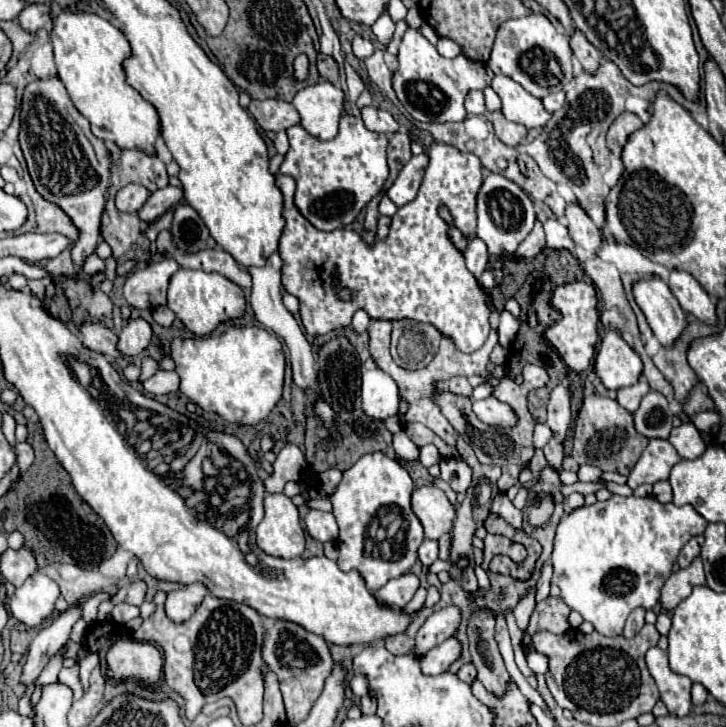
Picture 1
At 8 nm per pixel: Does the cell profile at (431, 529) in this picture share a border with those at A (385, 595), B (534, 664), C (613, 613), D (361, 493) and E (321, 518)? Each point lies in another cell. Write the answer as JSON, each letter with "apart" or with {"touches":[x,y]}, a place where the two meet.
{"A":"apart","B":"apart","C":"apart","D":{"touches":[415,514]},"E":"apart"}

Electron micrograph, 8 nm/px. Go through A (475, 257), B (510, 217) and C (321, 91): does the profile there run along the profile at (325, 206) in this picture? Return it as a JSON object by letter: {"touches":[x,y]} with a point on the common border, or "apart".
{"A":"apart","B":"apart","C":{"touches":[322,139]}}

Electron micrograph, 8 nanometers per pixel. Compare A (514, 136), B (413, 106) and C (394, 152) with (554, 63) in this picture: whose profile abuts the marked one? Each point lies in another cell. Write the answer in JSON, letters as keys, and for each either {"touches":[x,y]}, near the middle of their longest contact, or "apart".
{"A":"apart","B":{"touches":[490,68]},"C":"apart"}

